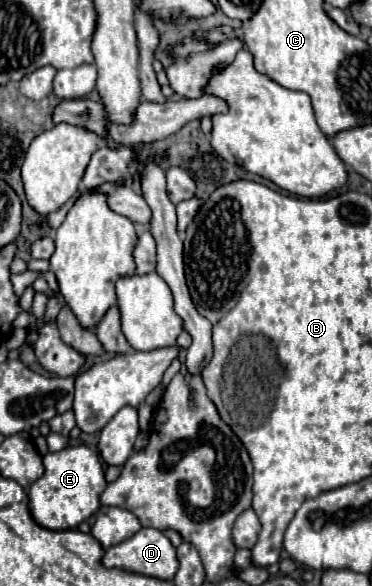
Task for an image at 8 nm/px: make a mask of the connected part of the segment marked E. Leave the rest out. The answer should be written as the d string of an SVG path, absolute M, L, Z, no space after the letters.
M66 446L60 452L48 452L44 456L44 474L30 486L30 512L34 520L48 530L68 530L88 520L100 508L100 494L108 486L104 478L104 468L98 454L88 446Z

